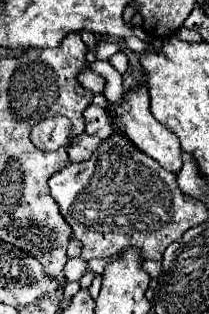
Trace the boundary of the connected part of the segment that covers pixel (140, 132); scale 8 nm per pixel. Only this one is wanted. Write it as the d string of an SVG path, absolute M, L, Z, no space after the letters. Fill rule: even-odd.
M140 85L140 87L132 87L132 89L126 89L122 99L116 101L116 103L108 103L108 115L112 119L112 133L120 131L122 127L122 135L136 145L136 149L140 149L142 153L146 153L148 157L156 159L164 169L172 171L172 173L178 173L180 167L182 167L182 149L180 149L180 141L176 139L176 135L172 131L168 131L152 113L150 113L150 95L148 95L148 89L146 85Z

